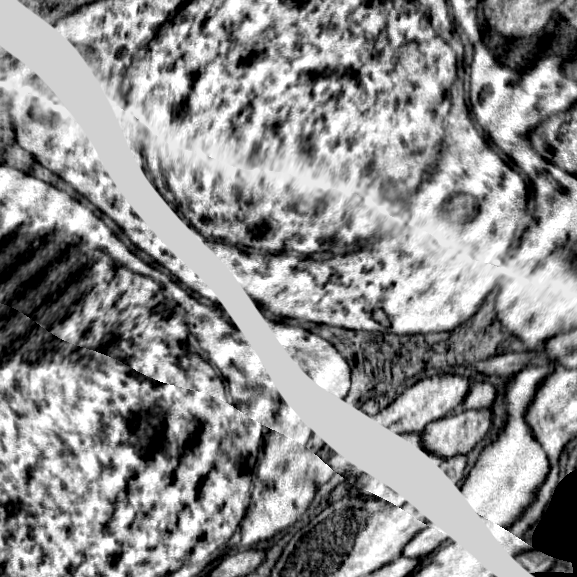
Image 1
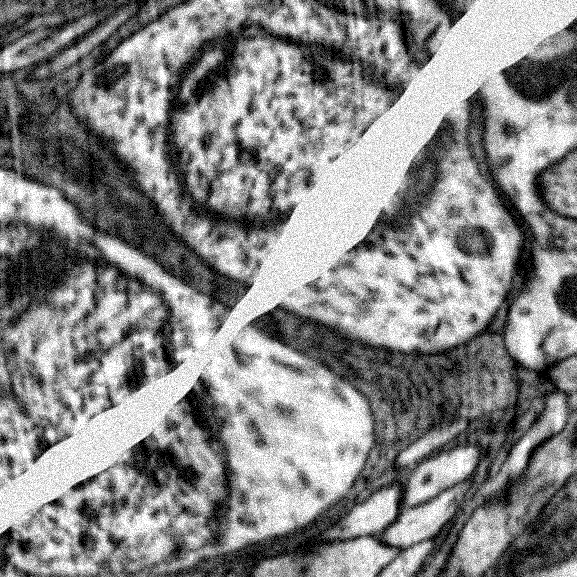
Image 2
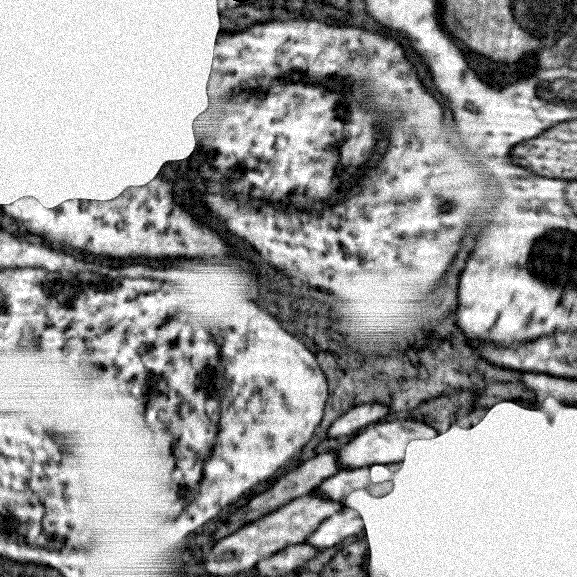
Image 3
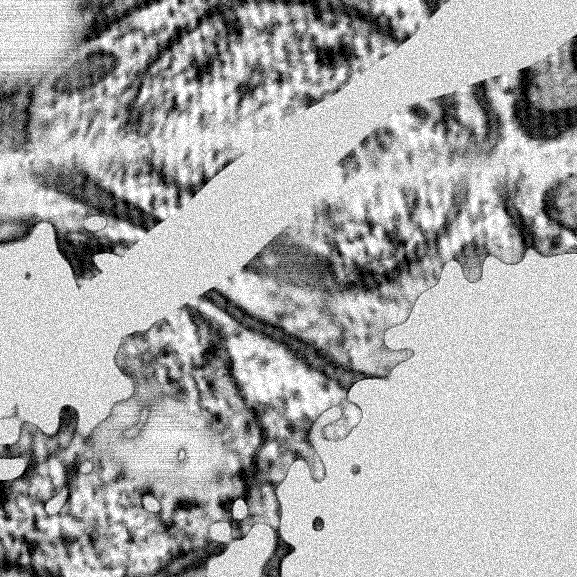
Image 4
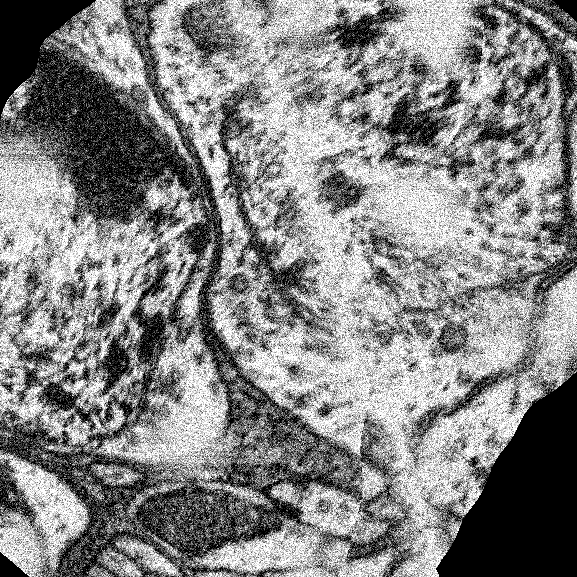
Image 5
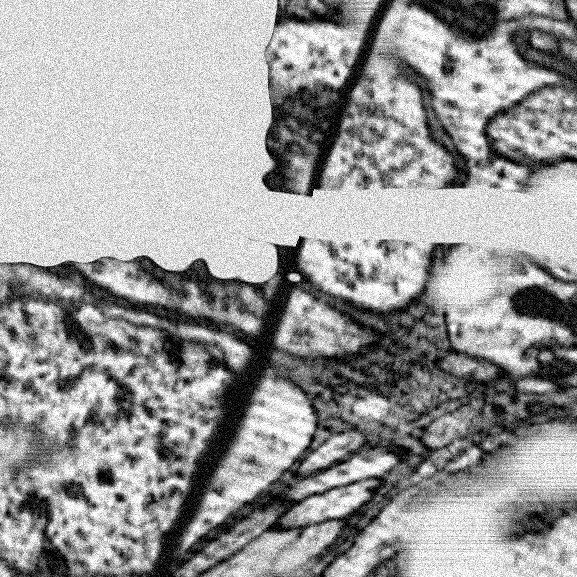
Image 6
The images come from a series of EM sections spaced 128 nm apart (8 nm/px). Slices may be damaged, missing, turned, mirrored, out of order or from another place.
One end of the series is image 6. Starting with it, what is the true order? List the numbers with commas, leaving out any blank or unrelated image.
6, 3, 2, 4, 1, 5

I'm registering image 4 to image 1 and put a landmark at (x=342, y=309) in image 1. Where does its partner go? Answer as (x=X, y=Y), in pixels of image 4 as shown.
(x=371, y=365)

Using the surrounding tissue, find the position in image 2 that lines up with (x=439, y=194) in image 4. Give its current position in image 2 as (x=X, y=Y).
(x=417, y=184)

